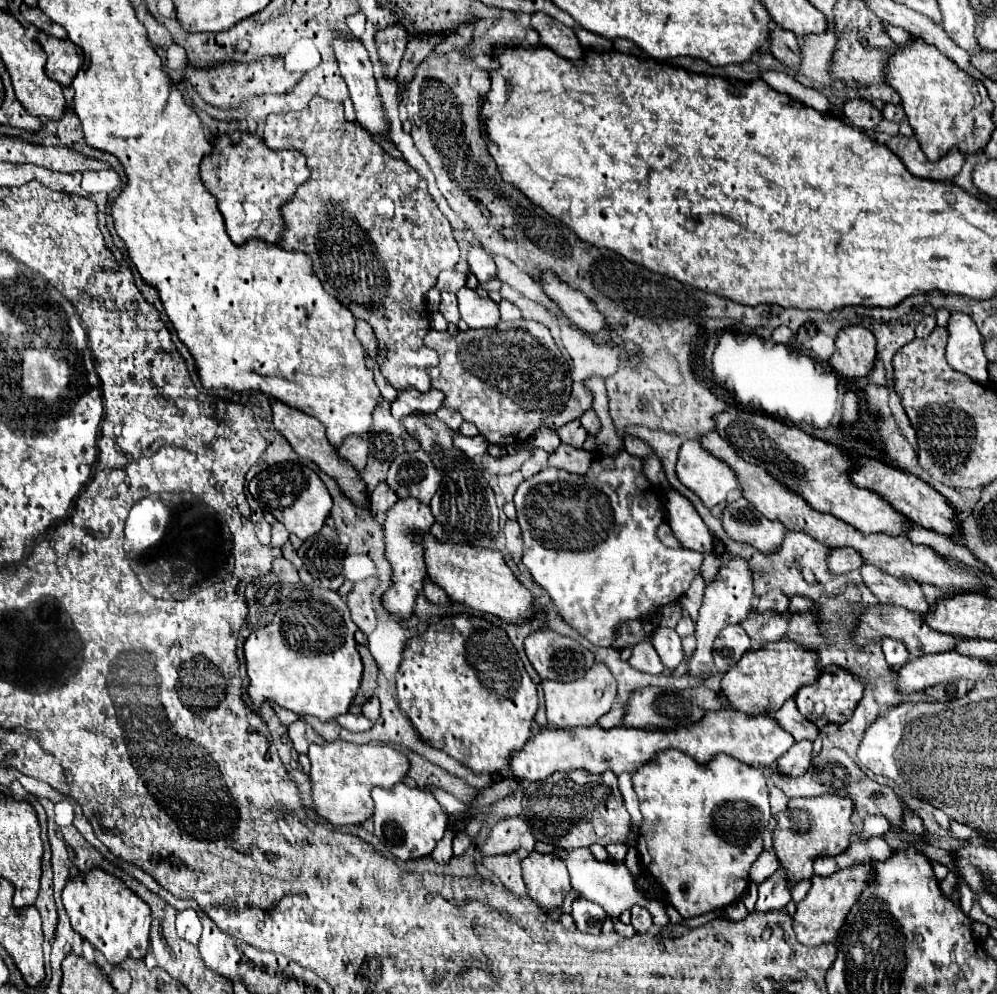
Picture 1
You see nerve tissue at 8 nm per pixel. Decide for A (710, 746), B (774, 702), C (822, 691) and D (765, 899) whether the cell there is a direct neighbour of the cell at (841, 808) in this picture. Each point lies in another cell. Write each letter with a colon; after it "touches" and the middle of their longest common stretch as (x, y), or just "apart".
A: apart
B: apart
C: apart
D: touches (785, 878)

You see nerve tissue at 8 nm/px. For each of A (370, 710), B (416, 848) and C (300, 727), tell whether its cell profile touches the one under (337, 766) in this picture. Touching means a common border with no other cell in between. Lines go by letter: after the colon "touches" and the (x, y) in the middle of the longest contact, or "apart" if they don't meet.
A: apart
B: touches (382, 787)
C: touches (316, 744)

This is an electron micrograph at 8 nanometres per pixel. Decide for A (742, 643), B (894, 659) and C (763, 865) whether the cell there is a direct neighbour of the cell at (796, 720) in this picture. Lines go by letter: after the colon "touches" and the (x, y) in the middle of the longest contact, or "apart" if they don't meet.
A: apart
B: apart
C: apart

